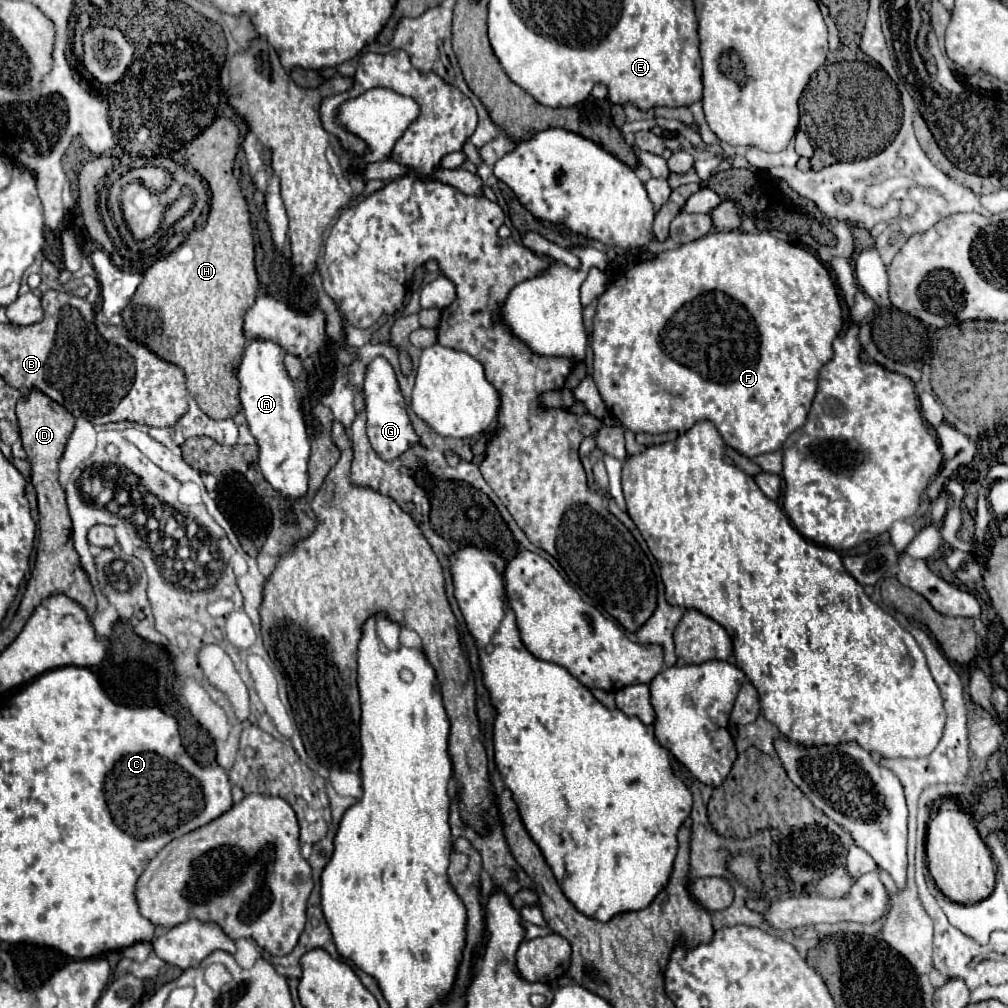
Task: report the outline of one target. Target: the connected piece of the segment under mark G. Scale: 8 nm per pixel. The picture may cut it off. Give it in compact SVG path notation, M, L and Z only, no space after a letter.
M375 357L367 365L365 379L363 379L363 397L365 397L365 415L367 415L367 437L371 447L383 461L387 463L395 461L411 445L417 445L421 441L407 415L407 405L401 395L401 387L397 383L395 371L385 357Z

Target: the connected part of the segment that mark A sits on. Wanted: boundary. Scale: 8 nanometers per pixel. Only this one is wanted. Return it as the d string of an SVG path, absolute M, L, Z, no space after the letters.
M249 341L245 347L243 361L239 365L239 383L241 383L241 407L249 425L251 435L255 437L259 445L259 469L263 477L271 483L271 487L279 493L283 501L297 501L307 493L307 461L309 461L309 439L305 431L305 421L299 411L297 391L293 387L293 381L289 379L285 365L283 365L285 353L281 347L269 341Z

